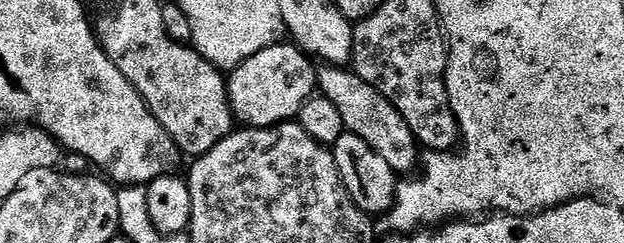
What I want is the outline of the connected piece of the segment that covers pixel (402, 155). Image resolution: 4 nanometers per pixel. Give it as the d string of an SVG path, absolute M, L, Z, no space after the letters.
M323 65L317 71L317 87L322 98L329 100L337 108L337 113L341 113L346 134L361 137L365 145L369 145L374 151L381 153L385 161L389 161L396 173L411 173L416 170L421 151L415 142L415 135L409 125L405 125L405 117L401 117L401 113L397 113L393 104L380 91L373 89L369 81L361 81L361 77L357 77L357 73L346 66Z

